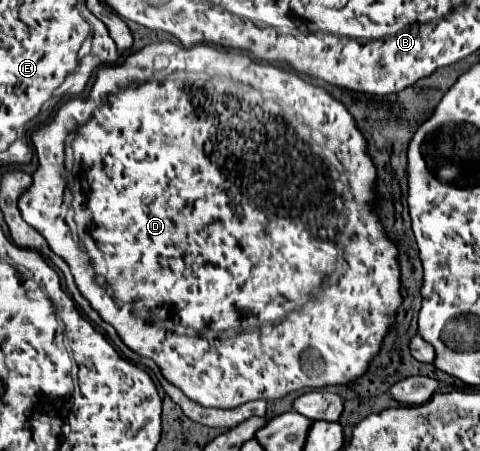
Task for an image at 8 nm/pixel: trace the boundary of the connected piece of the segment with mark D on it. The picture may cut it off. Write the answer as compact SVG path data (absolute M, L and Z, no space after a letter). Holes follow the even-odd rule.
M157 41L157 43L149 43L145 45L143 49L131 53L125 57L123 65L107 65L107 67L101 67L97 71L97 77L95 77L95 83L93 83L93 89L87 97L75 97L75 99L69 99L57 113L55 113L55 119L51 119L49 123L41 125L37 131L33 131L31 135L31 141L33 141L33 147L35 147L35 153L37 153L37 171L33 173L33 181L31 185L19 195L19 211L23 215L23 219L33 227L37 229L45 241L49 243L51 251L59 257L65 259L65 263L69 265L73 277L75 277L75 285L79 287L79 291L83 293L83 297L91 303L91 307L101 315L103 321L107 321L109 325L113 325L121 337L121 341L131 349L135 351L137 355L143 355L143 357L149 357L157 363L157 367L161 369L163 377L179 387L191 401L203 405L203 407L219 407L219 409L225 409L225 407L237 407L237 405L243 405L247 401L255 401L255 399L281 399L281 397L287 397L289 393L293 391L301 391L301 389L321 389L321 387L327 387L327 385L345 385L345 383L351 383L355 381L357 377L361 377L363 373L367 373L371 361L379 355L381 351L381 345L383 345L383 339L387 337L387 333L391 331L391 325L395 323L395 315L397 315L397 309L403 305L403 293L401 293L401 267L399 267L399 249L397 245L389 239L377 211L375 211L375 199L377 199L377 193L375 193L375 183L377 183L377 167L369 155L369 143L367 139L363 137L363 133L359 131L353 115L347 111L347 107L337 101L329 91L325 91L323 87L317 87L317 85L311 85L307 81L303 81L301 77L295 77L295 71L287 71L287 69L281 69L281 67L275 67L275 65L269 65L269 63L261 63L261 61L253 61L249 55L245 53L237 53L237 51L229 51L229 49L215 49L211 45L197 45L193 49L185 49L177 43L171 43L171 41ZM191 73L205 73L207 77L203 79L201 85L197 85L197 89L191 91ZM75 129L75 139L71 141L71 149L73 149L73 161L75 161L75 167L73 167L73 175L77 177L73 181L73 187L71 187L71 193L73 193L73 199L71 199L71 205L65 202L63 196L63 189L67 185L65 181L65 167L63 167L63 147L65 147L65 139L67 139L67 133L71 133ZM317 133L323 135L323 141L319 143L315 137ZM329 151L333 151L333 155L337 159L331 159L329 157ZM331 163L341 163L345 175L347 175L347 183L341 181L341 173L337 169L337 165L331 165ZM69 209L73 209L75 213L75 223L77 223L77 231L79 231L79 243L73 241L71 237L71 231L69 227L65 225L65 216ZM99 277L105 279L105 283L109 285L111 291L107 291L107 287L101 287L99 285Z

